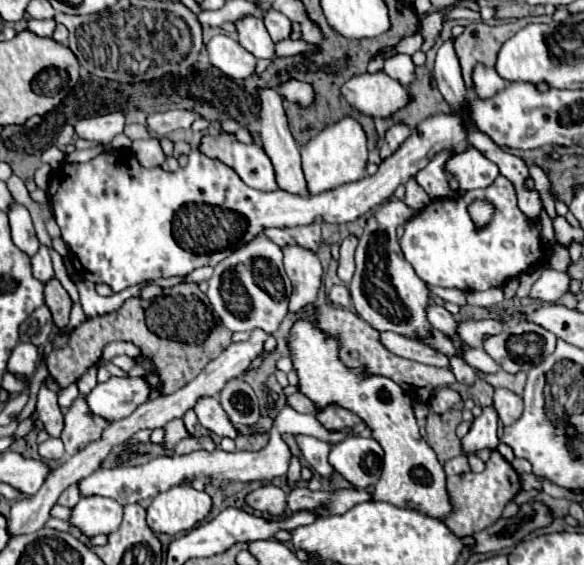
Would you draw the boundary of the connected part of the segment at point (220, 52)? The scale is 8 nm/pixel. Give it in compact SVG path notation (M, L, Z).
M224 34L214 36L206 48L210 54L210 62L234 80L244 80L256 70L258 58Z

